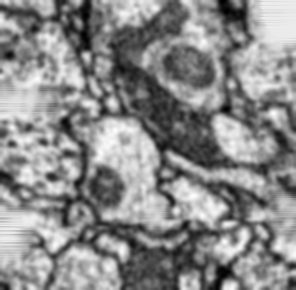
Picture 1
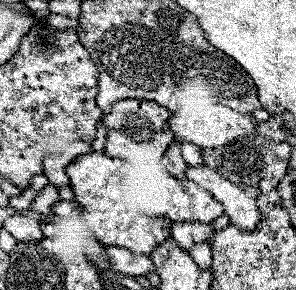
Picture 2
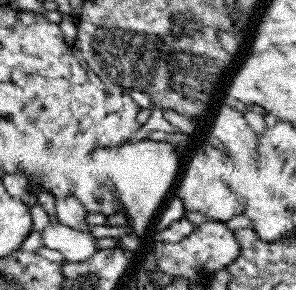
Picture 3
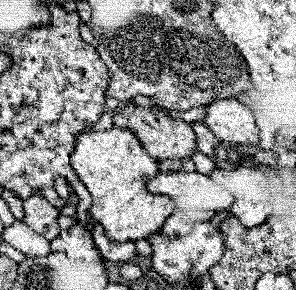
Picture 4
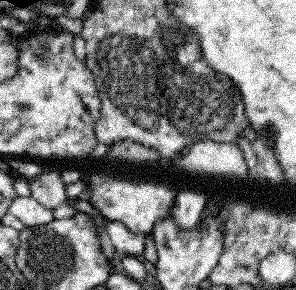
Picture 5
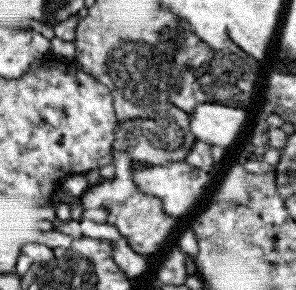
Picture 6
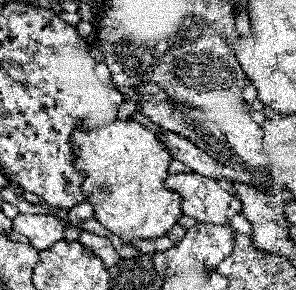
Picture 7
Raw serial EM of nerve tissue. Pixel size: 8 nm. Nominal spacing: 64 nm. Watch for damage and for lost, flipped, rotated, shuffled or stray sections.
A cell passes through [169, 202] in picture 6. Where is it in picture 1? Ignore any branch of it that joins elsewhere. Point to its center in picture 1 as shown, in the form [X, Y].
[194, 205]

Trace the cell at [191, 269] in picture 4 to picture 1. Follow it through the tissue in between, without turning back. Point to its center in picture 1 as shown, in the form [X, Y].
[224, 249]

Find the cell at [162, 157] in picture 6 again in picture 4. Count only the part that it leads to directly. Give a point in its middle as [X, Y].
[163, 138]

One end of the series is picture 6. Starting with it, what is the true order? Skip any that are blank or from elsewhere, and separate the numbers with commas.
6, 2, 5, 4, 3, 7, 1

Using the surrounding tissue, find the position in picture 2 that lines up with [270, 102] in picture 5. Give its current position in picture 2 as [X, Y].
[283, 93]

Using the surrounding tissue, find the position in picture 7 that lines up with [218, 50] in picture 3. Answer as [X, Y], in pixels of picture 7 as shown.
[218, 44]

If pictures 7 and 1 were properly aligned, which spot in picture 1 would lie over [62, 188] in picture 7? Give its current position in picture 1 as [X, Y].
[57, 184]

